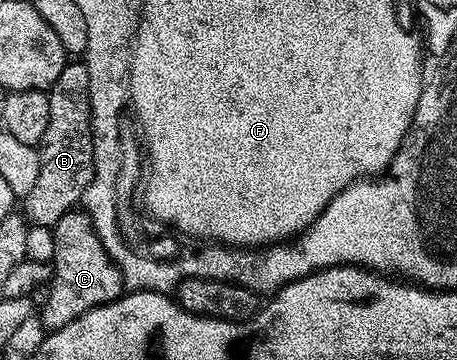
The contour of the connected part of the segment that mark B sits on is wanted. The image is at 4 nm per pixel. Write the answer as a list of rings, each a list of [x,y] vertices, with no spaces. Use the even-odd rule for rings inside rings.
[[[82,61],[65,62],[58,81],[48,91],[50,122],[38,148],[41,168],[30,193],[22,199],[22,214],[34,227],[52,227],[65,213],[79,204],[86,185],[94,173],[94,149],[91,145],[92,110],[90,109],[90,77]]]

